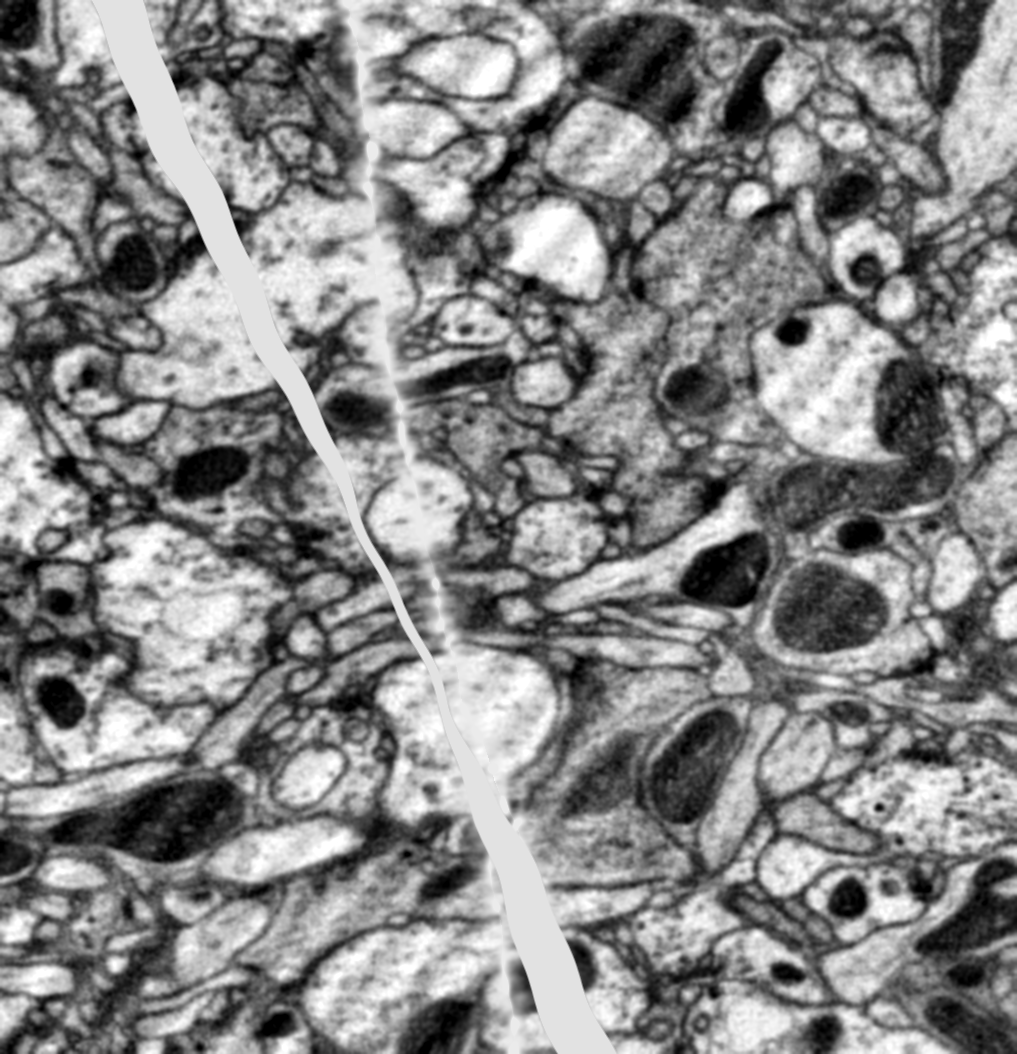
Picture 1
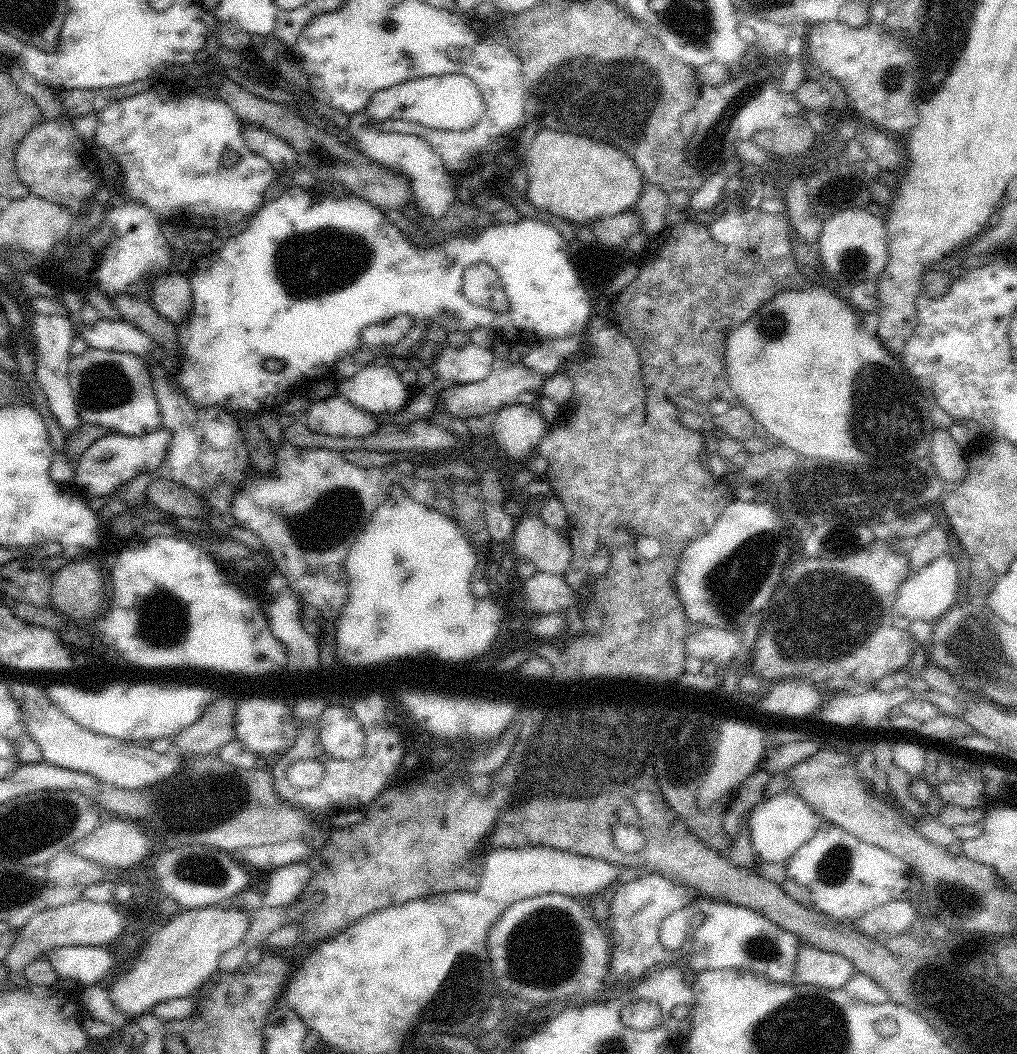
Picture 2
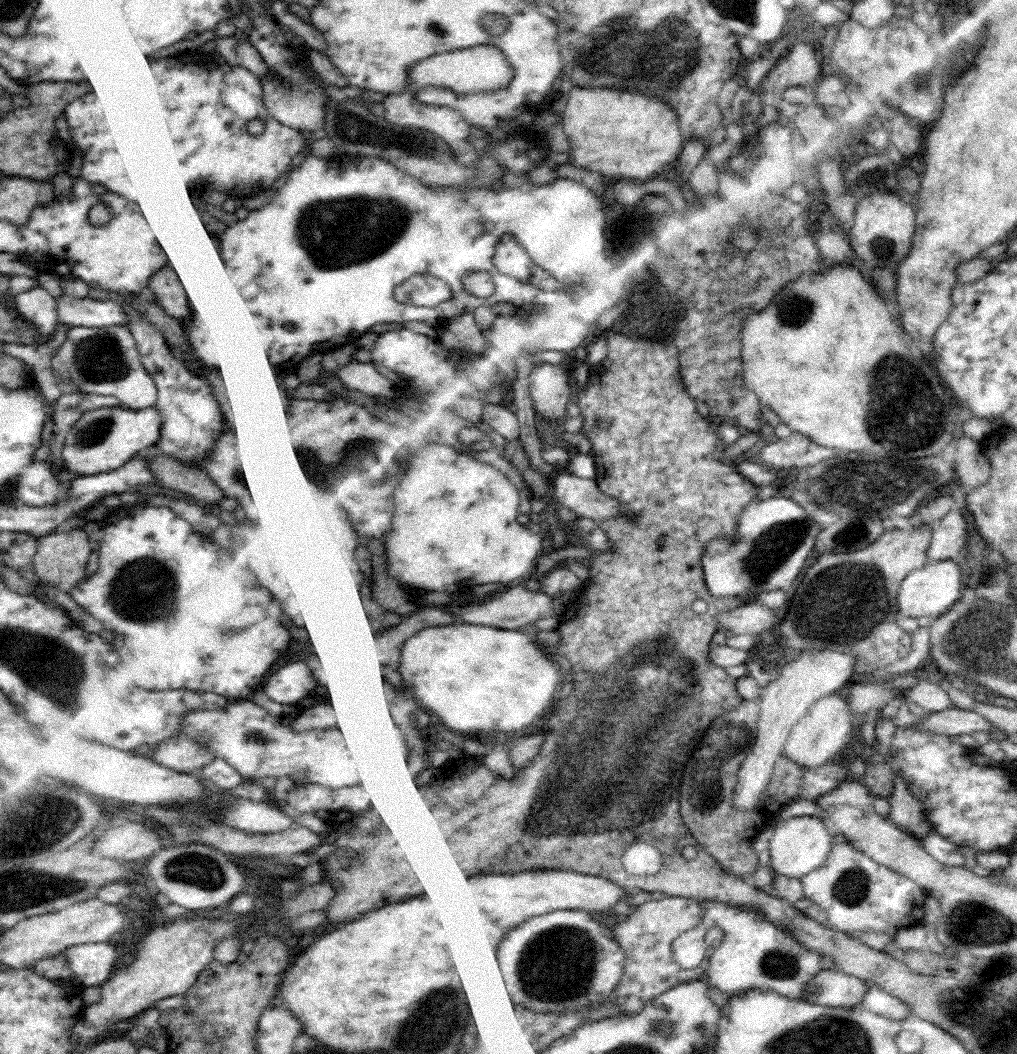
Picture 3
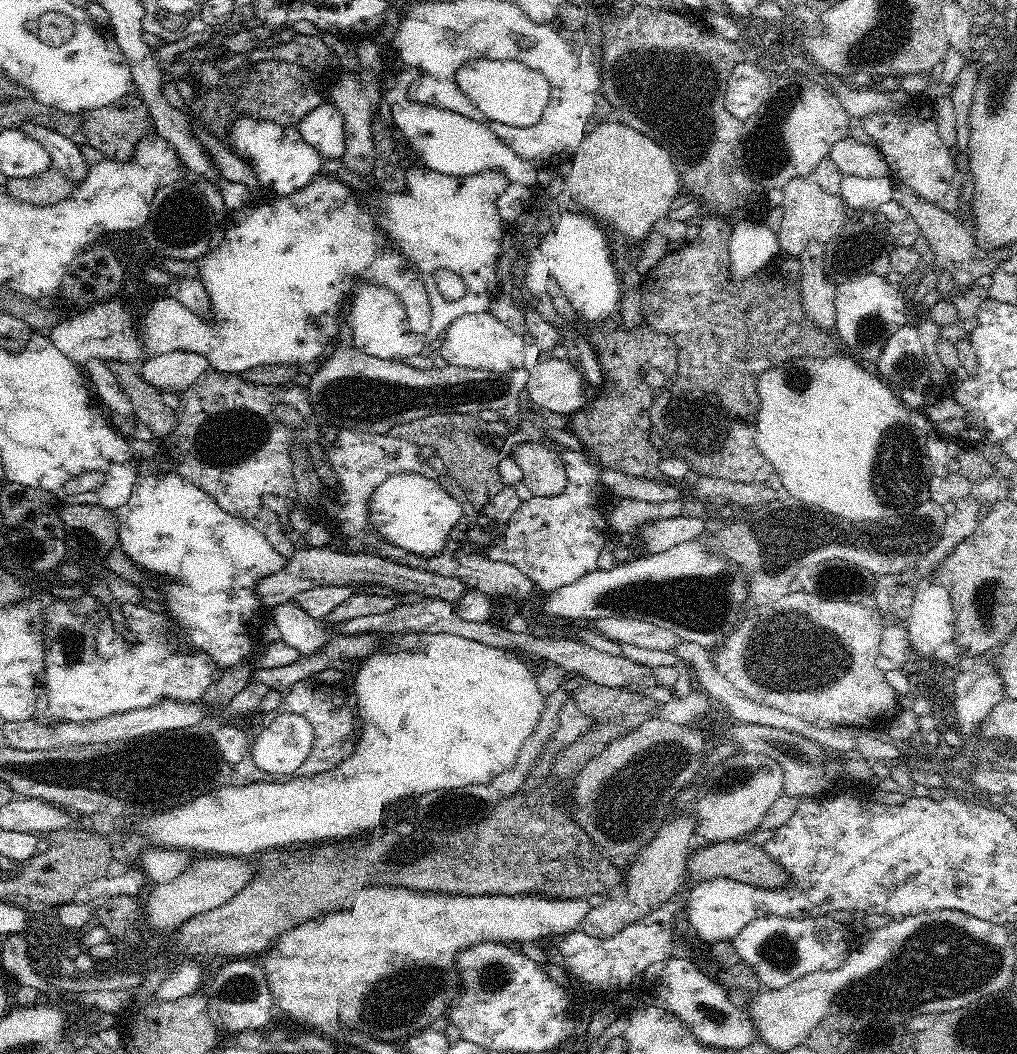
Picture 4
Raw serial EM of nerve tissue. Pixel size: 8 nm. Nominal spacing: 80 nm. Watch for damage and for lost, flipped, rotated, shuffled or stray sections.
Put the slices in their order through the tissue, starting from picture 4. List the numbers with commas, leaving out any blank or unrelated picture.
4, 1, 2, 3

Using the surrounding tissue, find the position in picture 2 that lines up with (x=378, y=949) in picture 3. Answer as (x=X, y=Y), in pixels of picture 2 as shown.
(x=379, y=953)

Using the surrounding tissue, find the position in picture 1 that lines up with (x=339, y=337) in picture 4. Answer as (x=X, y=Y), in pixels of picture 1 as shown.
(x=329, y=351)

